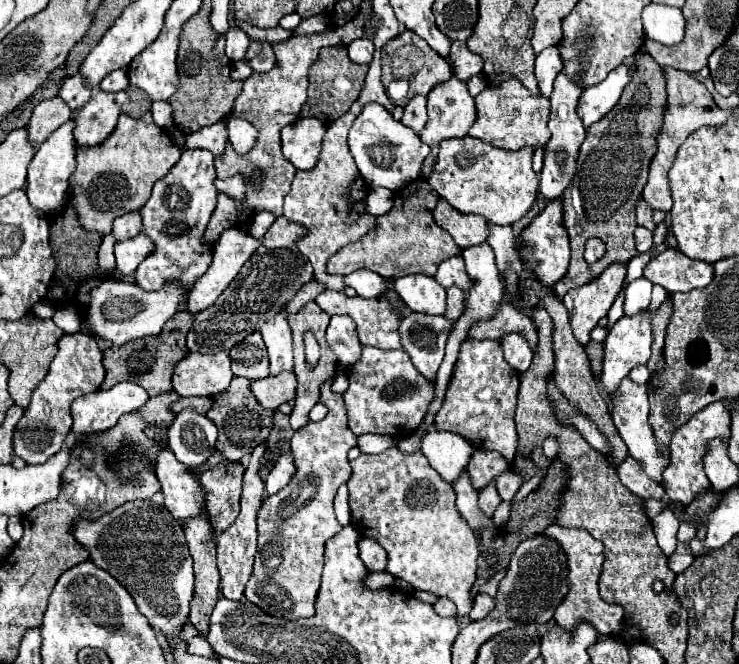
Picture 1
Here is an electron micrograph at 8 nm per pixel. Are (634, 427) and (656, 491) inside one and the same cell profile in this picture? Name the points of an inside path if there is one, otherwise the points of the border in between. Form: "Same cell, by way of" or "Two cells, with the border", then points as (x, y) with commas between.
Two cells, with the border (629, 456), (640, 462), (645, 467), (646, 473), (654, 481), (657, 481), (657, 484), (661, 484)

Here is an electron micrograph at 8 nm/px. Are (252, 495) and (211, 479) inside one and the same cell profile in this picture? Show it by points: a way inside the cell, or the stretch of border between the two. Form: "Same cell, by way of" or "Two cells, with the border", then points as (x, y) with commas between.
Two cells, with the border (212, 527), (222, 532), (238, 518), (241, 509), (240, 499), (243, 491), (245, 465)

